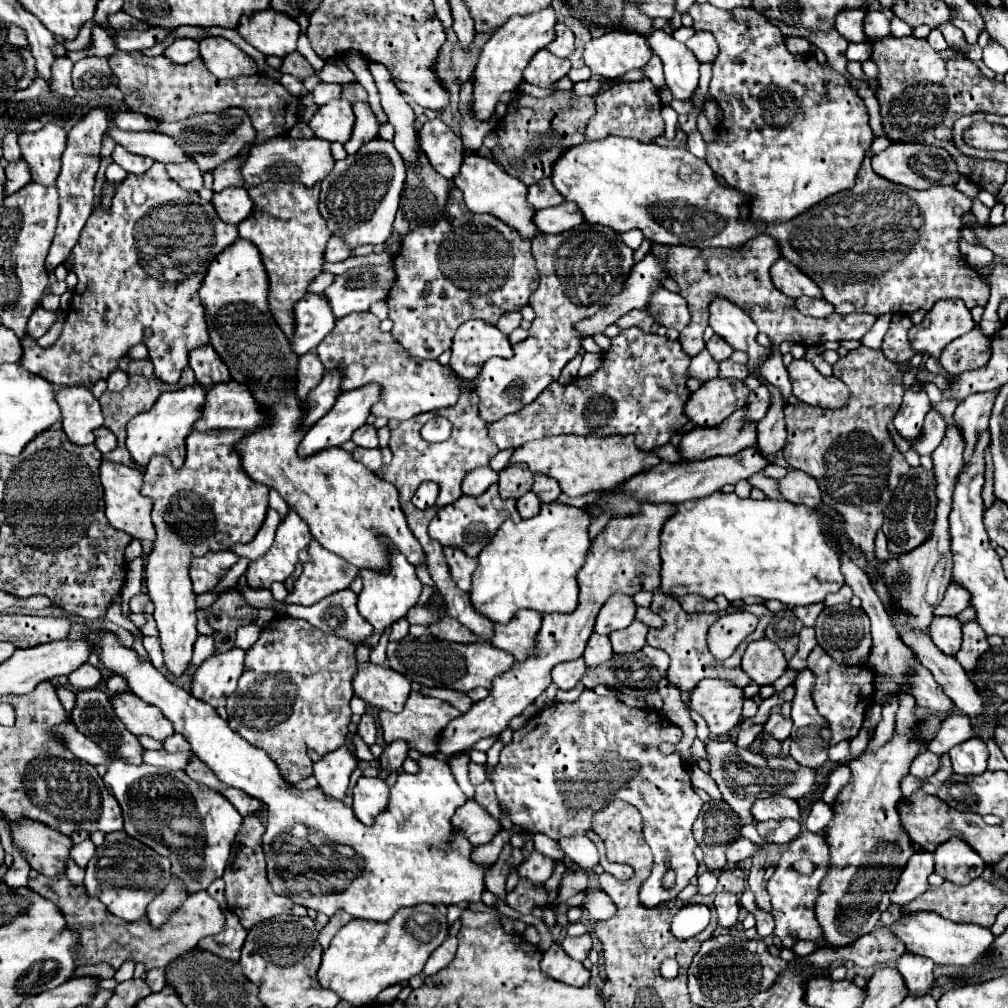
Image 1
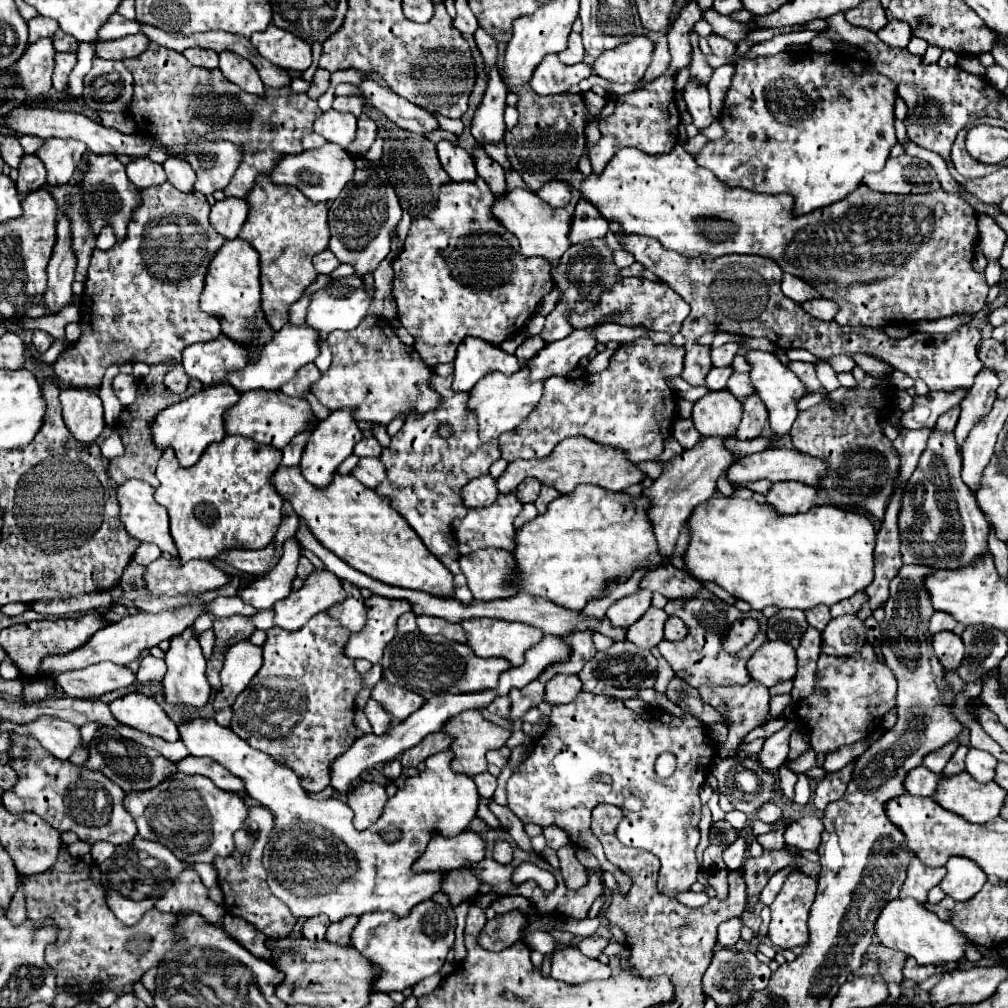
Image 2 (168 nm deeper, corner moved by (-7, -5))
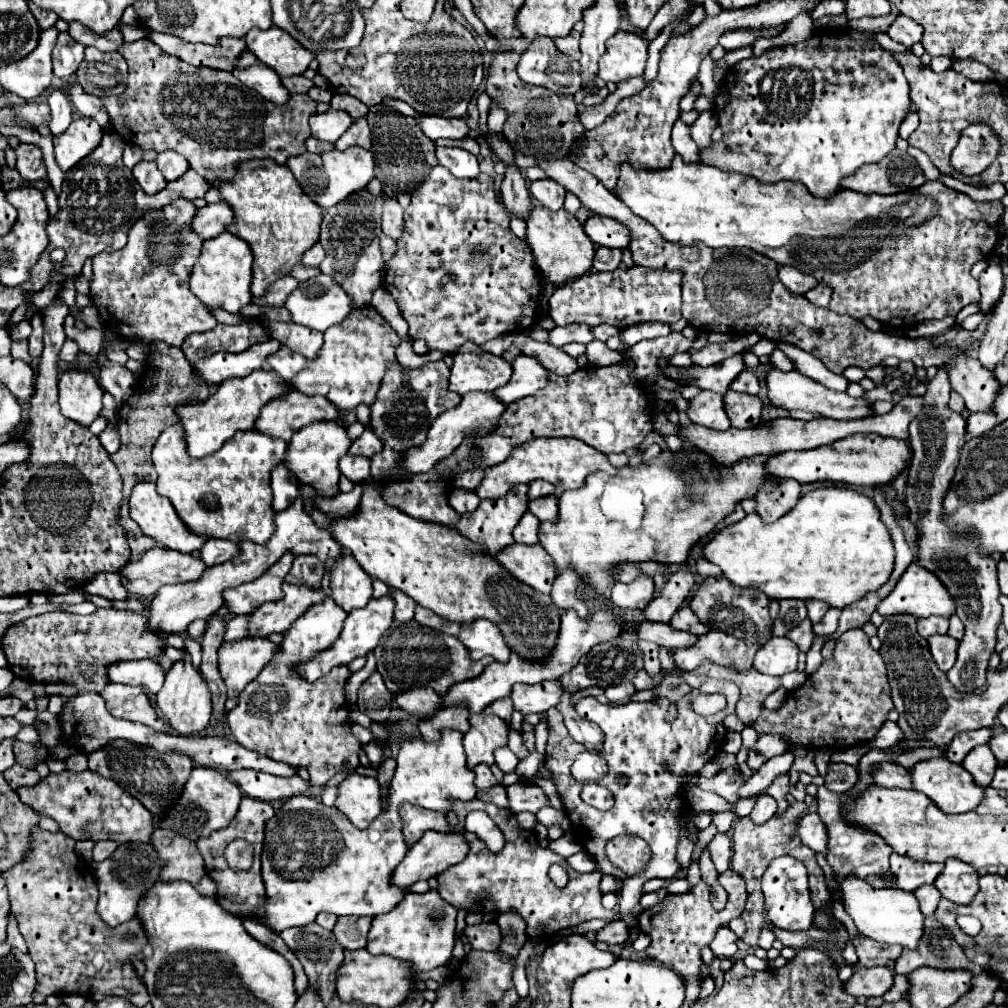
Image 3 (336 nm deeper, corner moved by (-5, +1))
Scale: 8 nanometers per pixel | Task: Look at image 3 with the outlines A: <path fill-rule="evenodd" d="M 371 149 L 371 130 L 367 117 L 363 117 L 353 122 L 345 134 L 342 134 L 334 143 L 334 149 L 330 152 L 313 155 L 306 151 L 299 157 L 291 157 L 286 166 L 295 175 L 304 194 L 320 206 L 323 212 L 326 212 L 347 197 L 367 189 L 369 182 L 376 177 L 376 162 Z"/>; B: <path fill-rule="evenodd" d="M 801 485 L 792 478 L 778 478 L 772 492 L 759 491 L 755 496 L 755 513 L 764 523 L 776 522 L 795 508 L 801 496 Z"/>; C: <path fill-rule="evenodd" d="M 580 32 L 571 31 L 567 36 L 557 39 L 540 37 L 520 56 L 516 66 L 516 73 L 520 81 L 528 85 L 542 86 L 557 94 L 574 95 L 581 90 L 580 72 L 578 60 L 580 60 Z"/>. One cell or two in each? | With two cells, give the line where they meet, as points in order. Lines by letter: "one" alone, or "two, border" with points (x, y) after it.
A: two, border (334, 149), (343, 150), (349, 146), (356, 145), (370, 150)
B: one
C: two, border (554, 39), (553, 43), (563, 54), (573, 57), (577, 61)

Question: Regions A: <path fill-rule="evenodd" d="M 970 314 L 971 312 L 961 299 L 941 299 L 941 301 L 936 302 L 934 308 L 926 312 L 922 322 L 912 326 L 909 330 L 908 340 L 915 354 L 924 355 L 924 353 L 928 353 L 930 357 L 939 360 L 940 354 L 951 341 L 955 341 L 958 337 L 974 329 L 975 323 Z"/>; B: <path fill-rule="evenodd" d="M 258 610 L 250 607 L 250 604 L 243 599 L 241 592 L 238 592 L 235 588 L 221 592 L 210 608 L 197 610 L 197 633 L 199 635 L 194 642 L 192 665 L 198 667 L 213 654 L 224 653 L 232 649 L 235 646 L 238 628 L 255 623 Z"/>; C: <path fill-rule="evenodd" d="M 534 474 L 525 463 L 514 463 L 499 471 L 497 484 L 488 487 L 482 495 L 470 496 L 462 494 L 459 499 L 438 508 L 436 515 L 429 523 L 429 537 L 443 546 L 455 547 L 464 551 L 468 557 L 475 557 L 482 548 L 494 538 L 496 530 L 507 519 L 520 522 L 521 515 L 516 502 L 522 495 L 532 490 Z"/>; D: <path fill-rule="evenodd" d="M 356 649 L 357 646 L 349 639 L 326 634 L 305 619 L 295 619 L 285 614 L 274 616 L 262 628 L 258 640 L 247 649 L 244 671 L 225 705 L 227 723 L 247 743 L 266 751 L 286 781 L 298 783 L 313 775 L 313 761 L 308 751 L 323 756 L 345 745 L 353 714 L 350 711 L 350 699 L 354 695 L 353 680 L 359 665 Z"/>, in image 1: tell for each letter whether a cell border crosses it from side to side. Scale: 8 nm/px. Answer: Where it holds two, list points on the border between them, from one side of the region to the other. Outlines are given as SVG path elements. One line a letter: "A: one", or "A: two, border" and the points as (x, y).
A: one
B: two, border (199, 634), (208, 634), (213, 639), (214, 653)
C: two, border (497, 484), (498, 492), (504, 498), (510, 497), (516, 500)
D: one

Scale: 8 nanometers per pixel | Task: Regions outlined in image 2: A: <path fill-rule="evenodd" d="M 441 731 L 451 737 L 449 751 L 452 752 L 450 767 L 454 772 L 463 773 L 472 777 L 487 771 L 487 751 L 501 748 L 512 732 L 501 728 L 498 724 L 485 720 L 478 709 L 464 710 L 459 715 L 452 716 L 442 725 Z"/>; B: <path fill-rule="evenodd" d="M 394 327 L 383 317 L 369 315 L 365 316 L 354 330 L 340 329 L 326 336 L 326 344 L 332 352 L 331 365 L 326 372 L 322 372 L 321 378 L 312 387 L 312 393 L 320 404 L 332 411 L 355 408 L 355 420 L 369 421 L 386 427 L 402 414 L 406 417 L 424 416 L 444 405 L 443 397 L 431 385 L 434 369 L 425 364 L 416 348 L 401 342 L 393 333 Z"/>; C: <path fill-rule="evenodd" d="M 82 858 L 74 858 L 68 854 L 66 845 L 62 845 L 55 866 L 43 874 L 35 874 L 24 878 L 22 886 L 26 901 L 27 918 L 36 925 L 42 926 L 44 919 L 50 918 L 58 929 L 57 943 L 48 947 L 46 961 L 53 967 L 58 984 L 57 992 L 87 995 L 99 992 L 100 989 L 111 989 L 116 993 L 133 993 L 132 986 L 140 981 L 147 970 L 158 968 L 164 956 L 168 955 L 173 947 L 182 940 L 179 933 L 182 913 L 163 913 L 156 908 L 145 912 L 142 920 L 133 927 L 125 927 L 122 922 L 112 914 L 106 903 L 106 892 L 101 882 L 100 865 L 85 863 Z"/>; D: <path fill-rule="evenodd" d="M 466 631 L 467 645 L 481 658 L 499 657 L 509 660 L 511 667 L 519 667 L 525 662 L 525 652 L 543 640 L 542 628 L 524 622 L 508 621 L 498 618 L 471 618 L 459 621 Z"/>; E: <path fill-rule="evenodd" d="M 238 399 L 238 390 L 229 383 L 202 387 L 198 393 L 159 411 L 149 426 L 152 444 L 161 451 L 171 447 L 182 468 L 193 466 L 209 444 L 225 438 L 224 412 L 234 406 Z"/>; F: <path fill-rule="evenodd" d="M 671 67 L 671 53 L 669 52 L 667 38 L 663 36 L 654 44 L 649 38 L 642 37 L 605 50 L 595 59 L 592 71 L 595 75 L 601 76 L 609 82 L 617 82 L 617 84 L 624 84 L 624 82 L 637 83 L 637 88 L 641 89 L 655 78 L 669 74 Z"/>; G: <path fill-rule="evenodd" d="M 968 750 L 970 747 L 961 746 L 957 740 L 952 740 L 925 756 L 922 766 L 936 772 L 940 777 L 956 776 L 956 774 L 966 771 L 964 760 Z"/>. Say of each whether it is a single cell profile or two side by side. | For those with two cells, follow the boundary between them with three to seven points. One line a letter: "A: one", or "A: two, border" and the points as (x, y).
A: one
B: one
C: one
D: one
E: one
F: two, border (654, 44), (651, 62), (637, 84)
G: two, border (959, 744), (947, 760), (940, 774)

